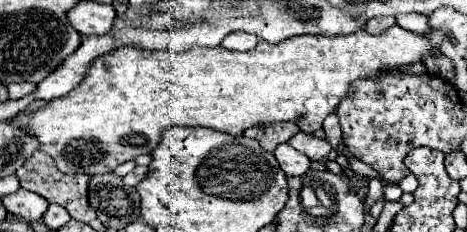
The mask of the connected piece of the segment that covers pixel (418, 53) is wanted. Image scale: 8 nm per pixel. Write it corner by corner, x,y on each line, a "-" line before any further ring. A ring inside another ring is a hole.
393,25
389,27
385,33
381,35
369,35
365,31
357,31
357,33
351,33
351,35
335,35
335,37
323,37
323,35
297,35
297,37
291,37
291,39
285,39
277,45
271,45
267,41
259,41
255,49
251,51
245,51
245,53
239,53
239,51
229,51
225,47
193,47
189,51
183,51
183,53
175,53
175,51
145,51
145,49
133,49
133,47
121,47
109,55
103,55
101,59
97,59
89,73
85,75
85,79
65,97
59,97
59,99
53,99
49,101
47,107
35,111
33,115
23,115
19,121
17,121
17,127
23,127
27,129
33,137
37,137
41,141
41,151
45,151
47,155
51,155
55,161
57,161
57,167
59,171
63,173
87,173
87,175
97,175
97,173
113,173
117,165
129,161
129,159
135,159
137,155
143,155
143,153
153,153
155,147
159,145
161,137
165,135
165,131
173,125
179,125
179,127
209,127
209,129
217,129
217,131
223,131
223,133
229,133
229,135
241,135
245,129
253,127
253,125
261,125
261,123
279,123
279,121
291,121
291,123
297,123
301,131
305,133
315,133
321,129
323,125
323,119
327,115
331,115
335,111
335,107
341,103
341,99
345,99
349,87
353,81
357,79
377,79
381,77
383,73
391,73
391,71
399,71
403,67
411,67
415,63
423,63
427,57
433,57
435,51
439,51
441,47
441,39
445,37
445,33
441,31
429,31
427,35
415,35
411,31
405,31
401,29
399,25

